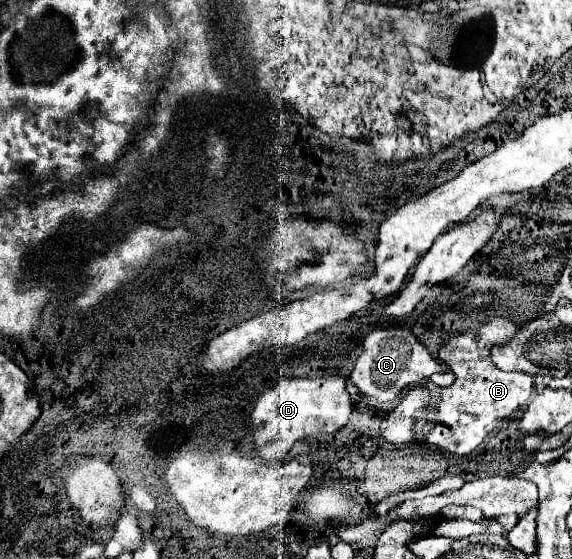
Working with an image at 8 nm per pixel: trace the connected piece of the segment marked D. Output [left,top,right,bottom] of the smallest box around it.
[251,375,353,463]

